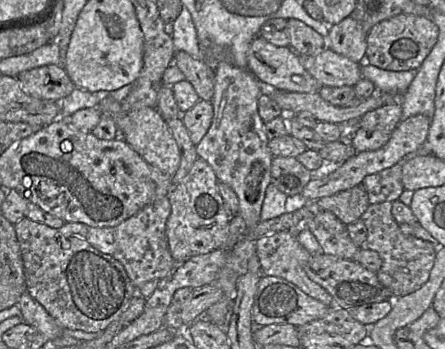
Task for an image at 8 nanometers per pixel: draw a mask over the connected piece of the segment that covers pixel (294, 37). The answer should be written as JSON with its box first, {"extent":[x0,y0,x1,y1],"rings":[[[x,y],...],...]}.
{"extent":[284,19,327,58],"rings":[[[288,19],[284,30],[289,35],[289,47],[302,58],[314,55],[327,46],[326,38],[298,19]]]}

